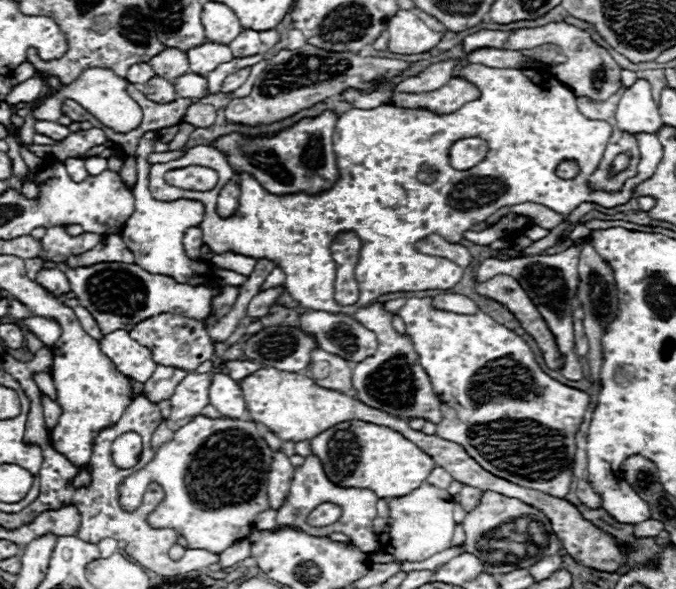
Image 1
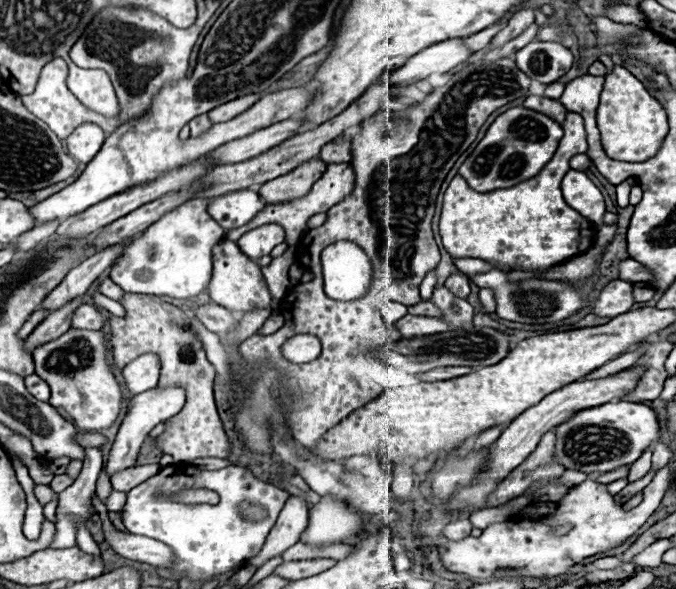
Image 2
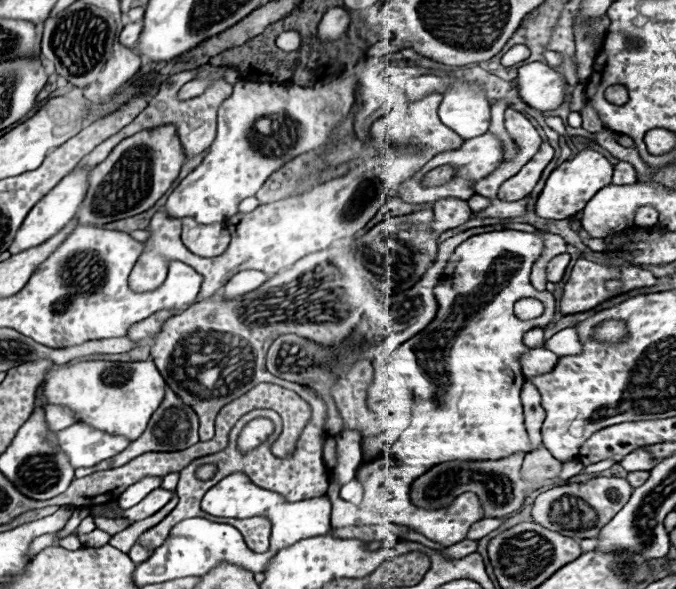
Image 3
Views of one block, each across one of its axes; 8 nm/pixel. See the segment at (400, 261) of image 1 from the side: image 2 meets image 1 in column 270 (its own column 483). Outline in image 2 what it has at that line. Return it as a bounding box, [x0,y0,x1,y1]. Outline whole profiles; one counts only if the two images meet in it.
[440,112,596,272]

